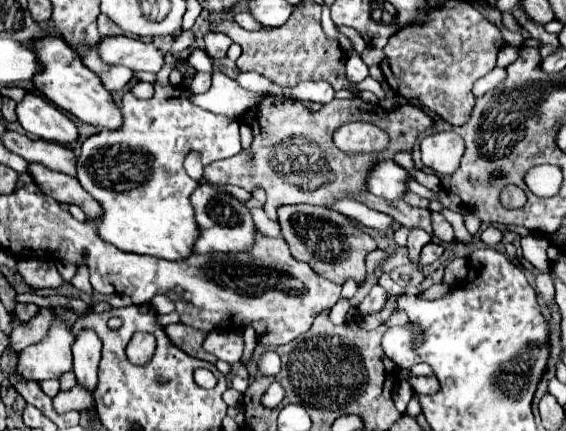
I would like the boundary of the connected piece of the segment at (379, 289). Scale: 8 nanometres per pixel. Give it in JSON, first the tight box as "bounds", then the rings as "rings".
{"bounds":[357,284,387,316],"rings":[[[375,284],[375,286],[371,288],[371,292],[365,296],[365,300],[357,306],[357,312],[359,312],[361,316],[377,314],[377,312],[383,310],[385,302],[387,302],[387,292],[385,292],[385,288],[383,288],[381,284]]]}

